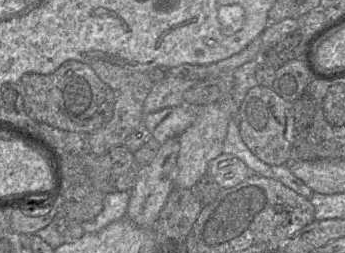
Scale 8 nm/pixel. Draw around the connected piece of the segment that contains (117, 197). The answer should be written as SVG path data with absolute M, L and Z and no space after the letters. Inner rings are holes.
M115 192L105 194L103 208L93 220L80 223L85 233L95 233L112 222L126 217L130 201L130 192Z

